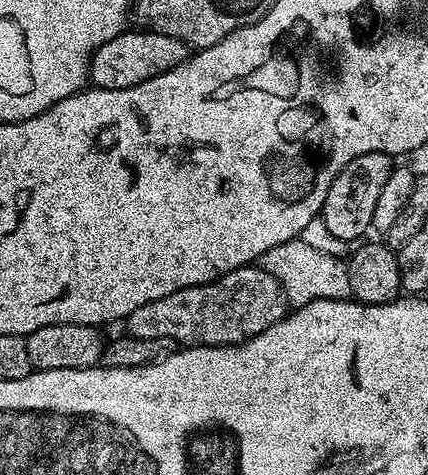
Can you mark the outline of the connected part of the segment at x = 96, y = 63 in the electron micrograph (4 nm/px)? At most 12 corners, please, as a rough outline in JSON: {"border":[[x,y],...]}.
{"border":[[126,29],[89,58],[92,86],[131,89],[189,58],[175,37]]}

